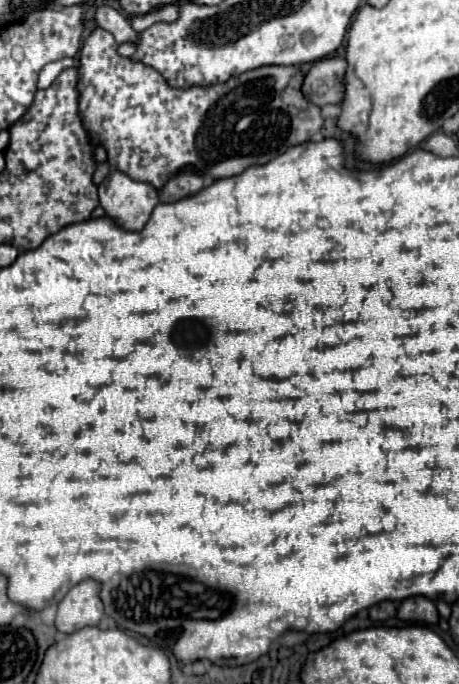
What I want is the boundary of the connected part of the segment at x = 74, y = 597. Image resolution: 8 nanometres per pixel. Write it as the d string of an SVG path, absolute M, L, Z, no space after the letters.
M83 580L59 602L55 626L59 632L71 634L85 626L97 626L101 616L103 604L99 600L99 584L95 580Z

